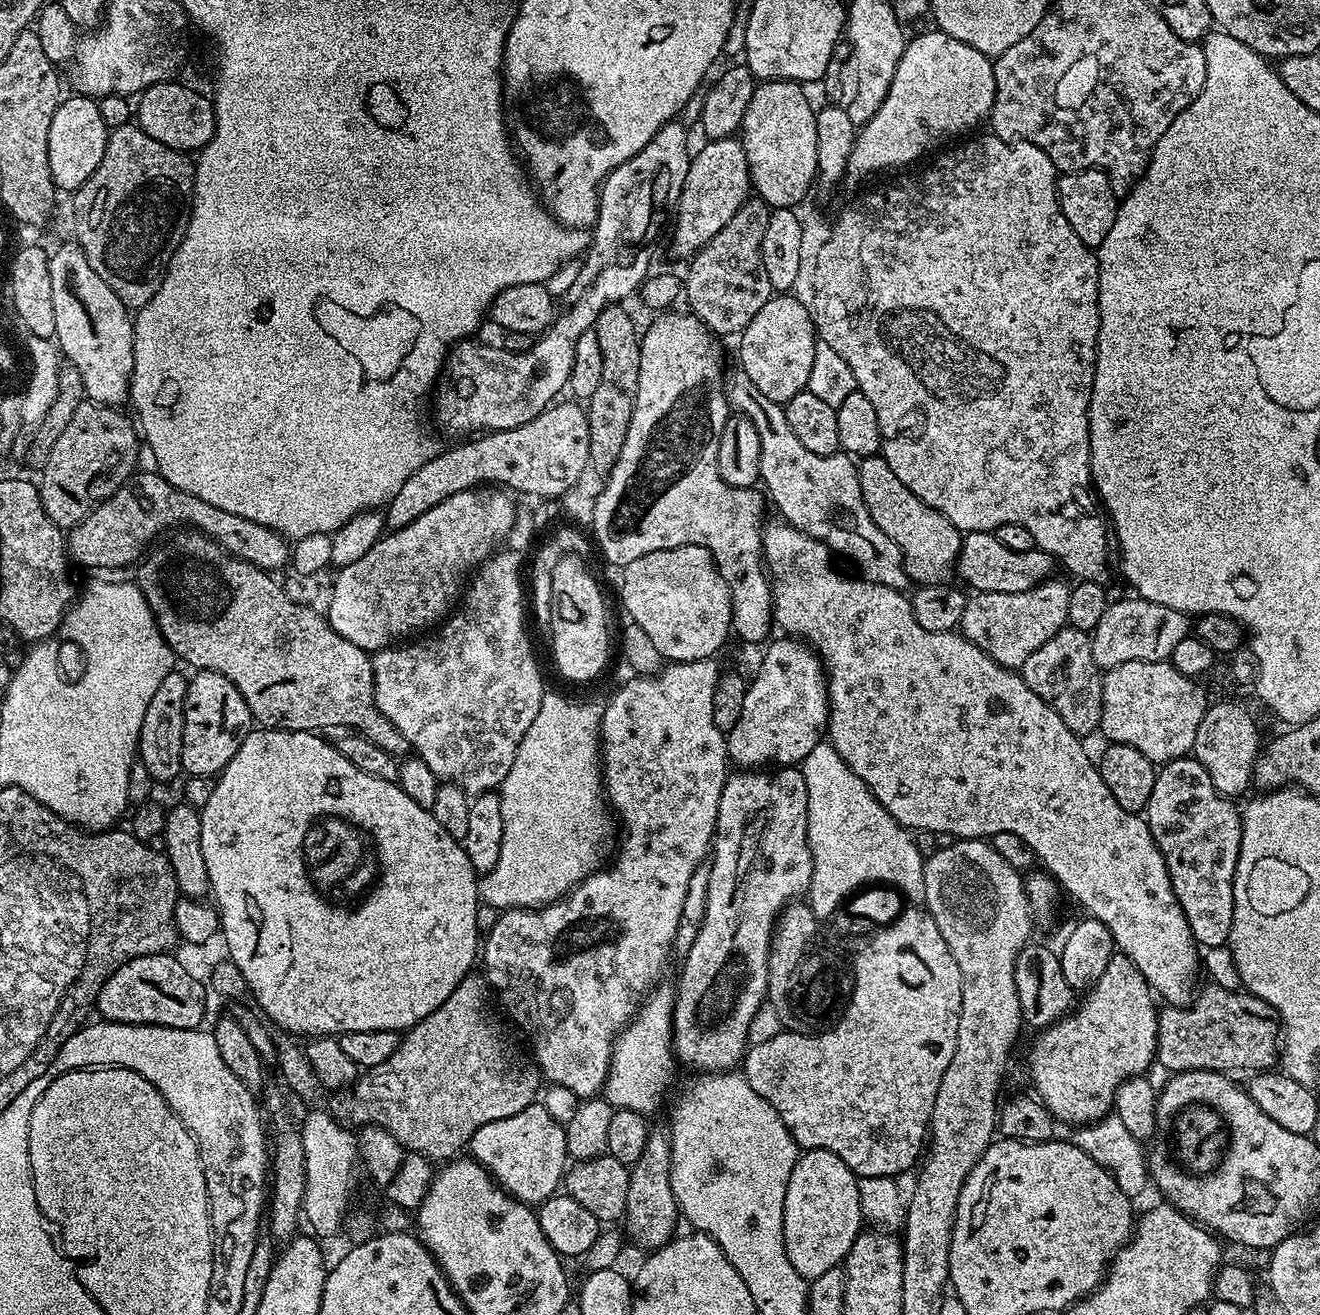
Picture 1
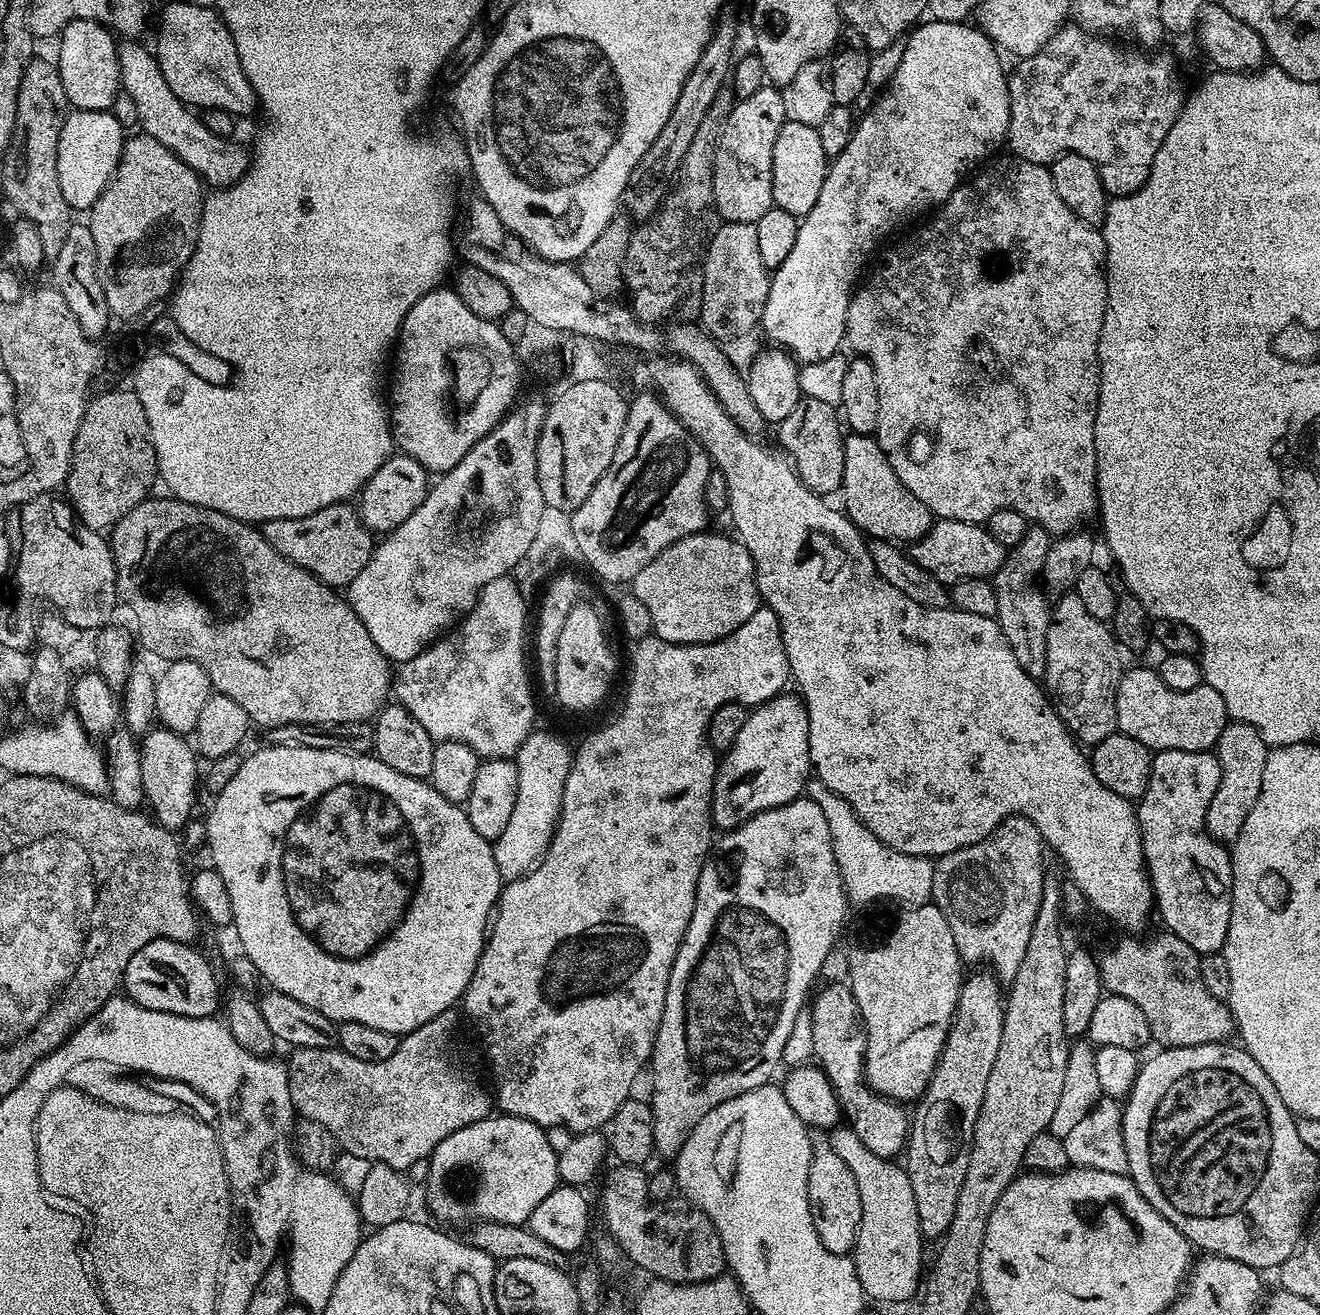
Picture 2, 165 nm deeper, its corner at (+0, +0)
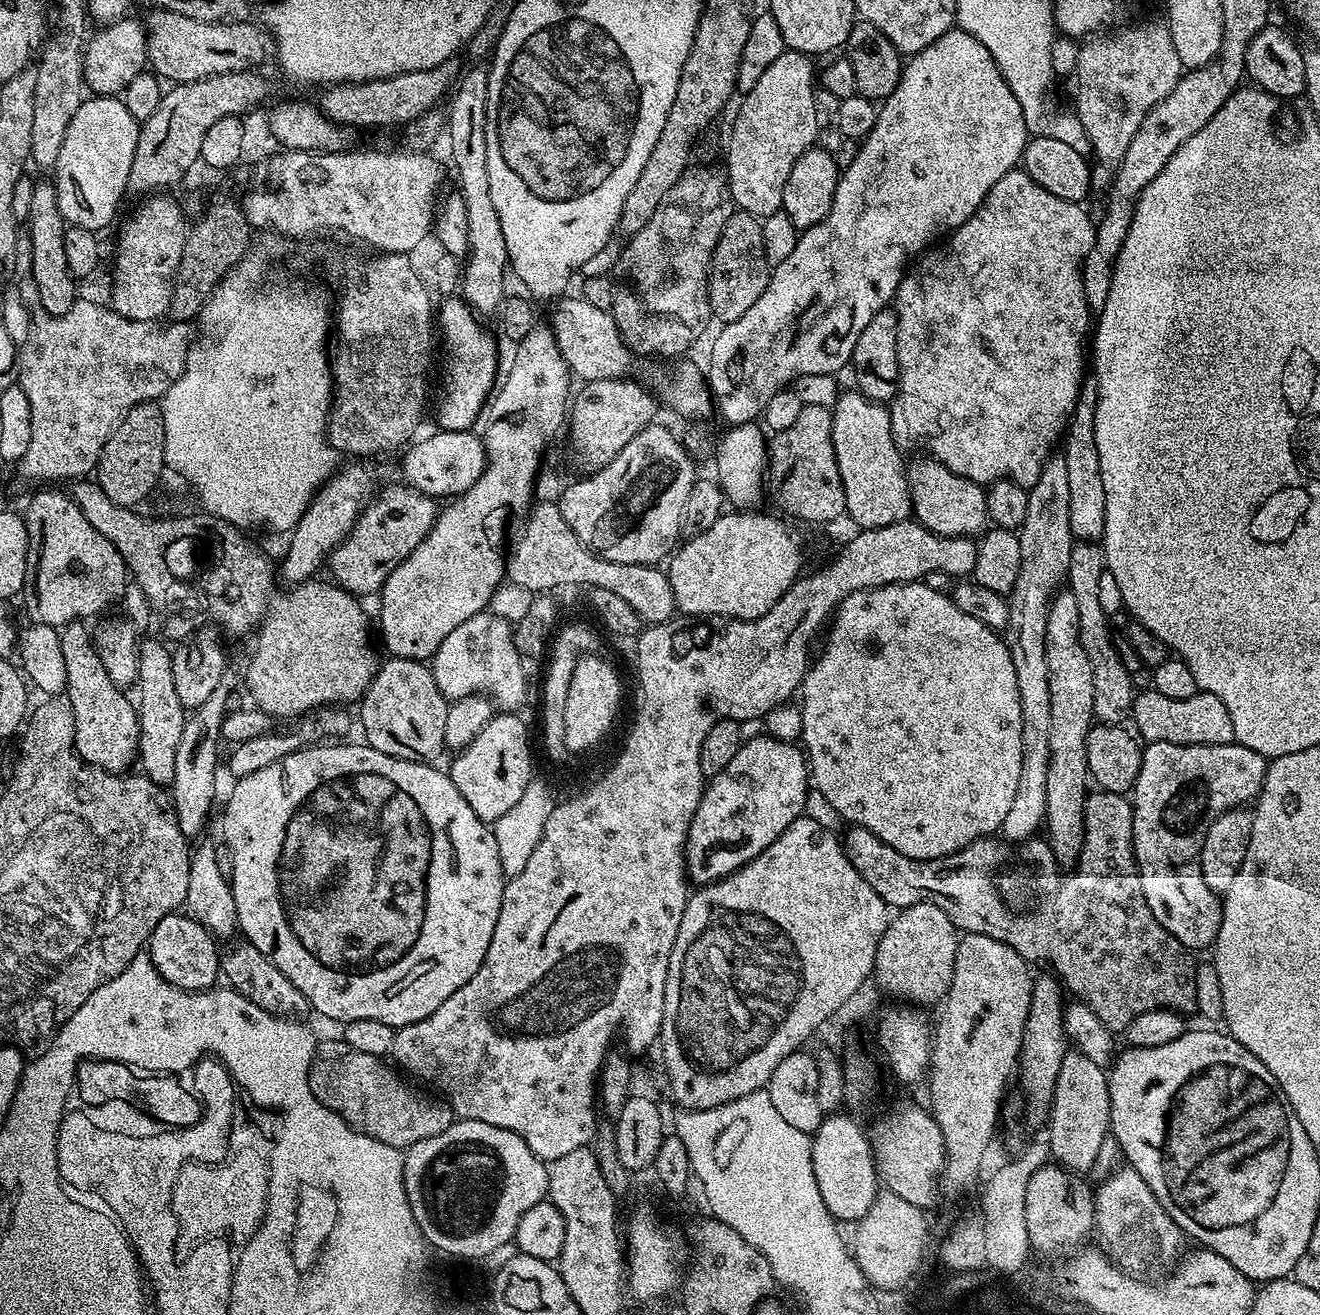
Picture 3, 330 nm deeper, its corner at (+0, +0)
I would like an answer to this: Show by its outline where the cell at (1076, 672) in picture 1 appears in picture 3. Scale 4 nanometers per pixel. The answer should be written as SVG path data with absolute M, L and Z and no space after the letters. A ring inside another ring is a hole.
M1076 542L1070 550L1070 570L1066 581L1067 591L1074 594L1080 615L1082 646L1094 666L1094 706L1092 715L1102 724L1120 724L1131 713L1134 691L1132 676L1124 665L1118 649L1112 645L1112 632L1108 629L1110 617L1102 610L1098 599L1098 578L1106 571L1104 549L1096 542Z

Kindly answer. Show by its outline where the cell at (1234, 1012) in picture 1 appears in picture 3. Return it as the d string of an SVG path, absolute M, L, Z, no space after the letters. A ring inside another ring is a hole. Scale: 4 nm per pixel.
M1103 790L1089 791L1084 800L1084 848L1080 851L1080 858L1074 867L1060 874L1064 876L1056 876L1058 865L1052 853L1052 847L1044 838L1033 838L1017 844L1003 838L981 838L970 842L970 846L966 846L960 852L955 852L949 856L915 860L914 858L906 858L906 854L898 854L898 850L894 850L894 846L886 846L886 842L882 842L877 836L870 834L870 830L855 826L849 827L847 830L849 832L843 833L842 836L846 858L854 866L854 870L858 870L858 874L862 874L862 878L866 878L866 882L870 882L874 894L881 896L889 909L899 910L908 908L912 904L933 904L938 906L938 910L942 910L942 914L946 914L946 918L950 918L950 922L961 933L973 932L974 934L989 935L990 938L998 939L1006 946L1012 947L1027 962L1049 960L1053 968L1051 971L1059 977L1063 987L1069 993L1072 991L1073 997L1079 998L1087 1004L1090 1010L1098 1016L1102 1025L1106 1026L1113 1034L1123 1033L1134 1017L1150 1010L1169 1008L1170 1011L1181 1014L1196 1012L1194 978L1196 977L1197 961L1192 960L1193 953L1186 950L1182 946L1182 942L1178 942L1178 938L1174 938L1174 934L1170 934L1170 930L1166 930L1166 926L1162 926L1162 922L1158 922L1158 918L1154 918L1154 910L1150 910L1150 906L1146 906L1146 898L1142 894L1140 873L1136 871L1136 855L1132 849L1132 802L1127 795Z

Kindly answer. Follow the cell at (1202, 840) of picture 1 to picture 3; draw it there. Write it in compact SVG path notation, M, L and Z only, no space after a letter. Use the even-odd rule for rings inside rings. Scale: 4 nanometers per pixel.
M1151 742L1141 751L1142 766L1136 786L1130 793L1132 802L1132 849L1136 855L1136 871L1140 873L1146 906L1154 910L1154 918L1182 942L1186 950L1211 949L1222 926L1224 906L1221 897L1206 886L1200 869L1202 842L1213 822L1229 808L1248 806L1260 794L1268 760L1262 754L1238 743L1175 744Z

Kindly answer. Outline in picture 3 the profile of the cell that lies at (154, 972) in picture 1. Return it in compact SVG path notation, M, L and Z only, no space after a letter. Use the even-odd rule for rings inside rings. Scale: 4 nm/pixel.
M174 911L162 918L158 926L154 926L152 935L148 937L146 954L166 982L170 982L183 992L206 992L217 983L221 975L221 953L216 952L215 943L217 944L217 941L212 933L207 932L191 915Z

